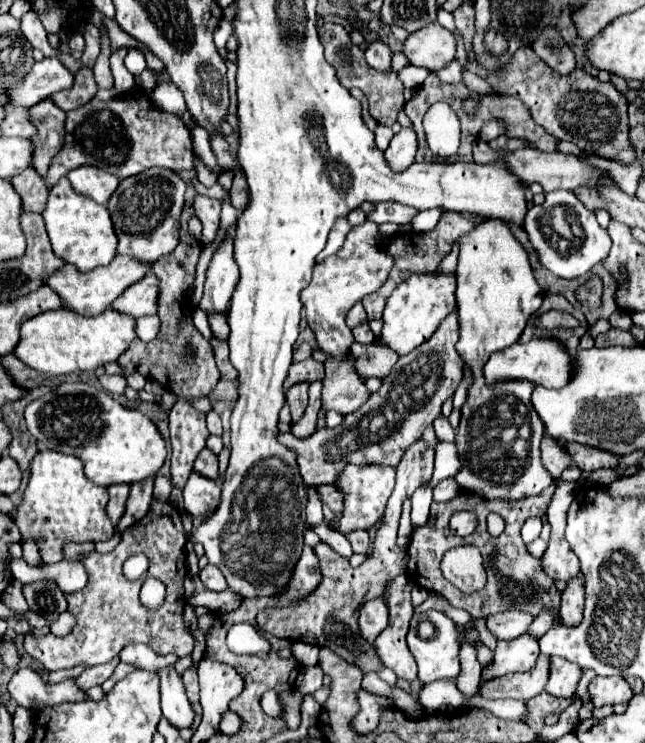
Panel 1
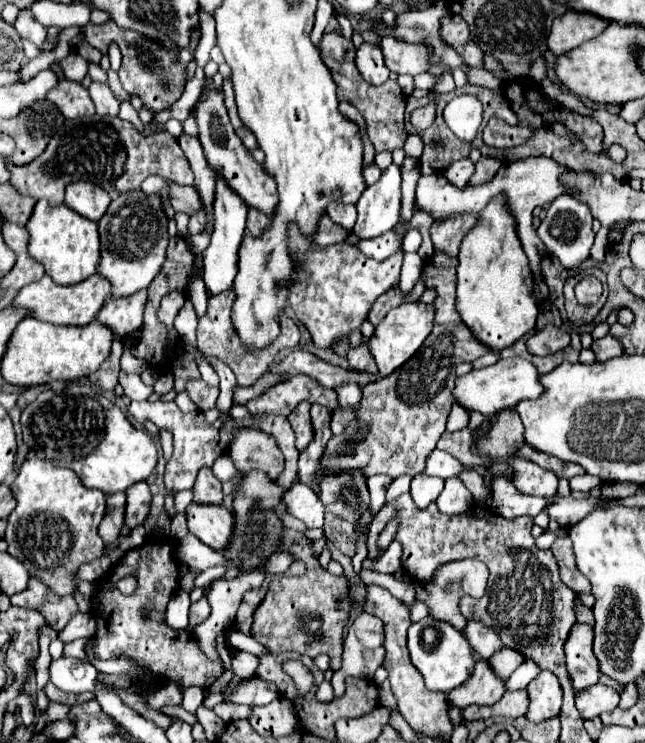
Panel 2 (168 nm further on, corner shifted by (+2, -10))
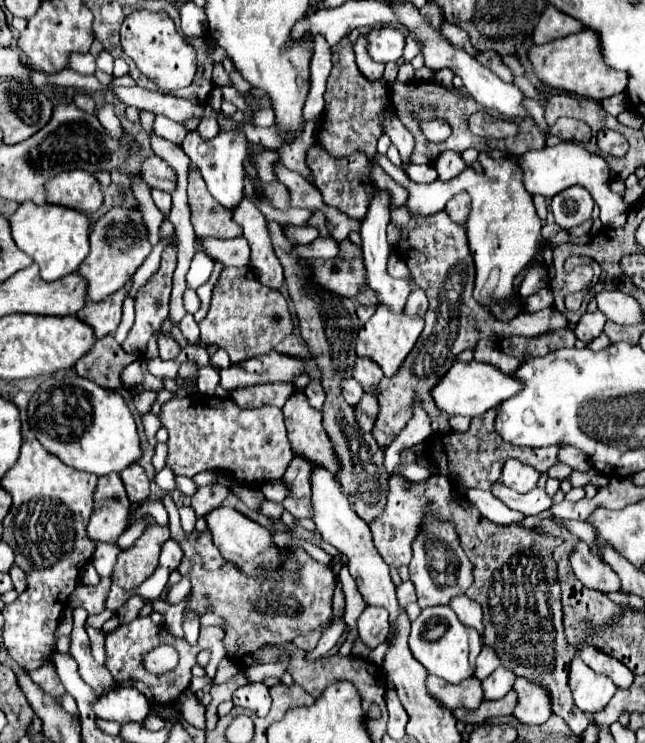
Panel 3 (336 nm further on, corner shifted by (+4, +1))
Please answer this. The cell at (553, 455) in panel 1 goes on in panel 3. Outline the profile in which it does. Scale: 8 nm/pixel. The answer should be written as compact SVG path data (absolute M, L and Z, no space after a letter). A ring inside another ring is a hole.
M509 459L505 463L503 475L501 475L501 483L517 493L529 493L531 489L535 489L537 479L539 479L539 473L533 467L523 465L521 461L515 461L515 459Z

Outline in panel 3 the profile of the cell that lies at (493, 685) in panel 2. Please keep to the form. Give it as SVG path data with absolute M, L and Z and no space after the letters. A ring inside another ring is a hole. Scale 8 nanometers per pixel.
M429 675L427 685L429 685L429 695L433 699L441 701L441 705L445 705L445 709L449 709L449 711L455 711L457 707L477 709L477 705L481 705L481 701L483 701L483 693L481 693L479 681L475 677L469 677L461 685L449 685L449 683L441 681L439 677Z

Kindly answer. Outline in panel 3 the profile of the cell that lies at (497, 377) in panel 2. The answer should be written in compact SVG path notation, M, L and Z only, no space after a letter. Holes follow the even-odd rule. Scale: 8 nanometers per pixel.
M455 361L451 365L451 369L441 377L441 381L431 389L431 397L437 405L437 409L447 417L455 417L455 415L477 417L477 415L501 405L505 399L513 397L515 393L519 393L521 387L523 385L513 375L501 373L493 365L479 363L479 361L471 361L471 363Z

